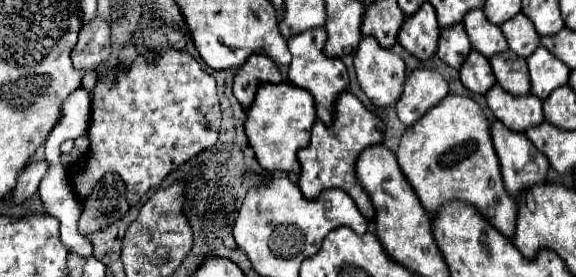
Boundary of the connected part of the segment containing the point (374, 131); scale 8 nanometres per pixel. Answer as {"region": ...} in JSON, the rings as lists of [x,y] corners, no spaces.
{"region":[[[349,91],[343,93],[343,97],[339,97],[339,109],[335,109],[335,113],[339,113],[339,117],[335,117],[335,125],[331,125],[331,129],[325,129],[325,125],[321,121],[317,121],[313,125],[309,145],[297,153],[299,163],[301,163],[299,189],[303,191],[305,199],[309,199],[309,201],[317,199],[327,189],[341,189],[355,201],[361,215],[371,221],[375,217],[375,209],[373,209],[369,195],[365,193],[365,189],[361,187],[361,183],[355,177],[355,163],[363,149],[383,143],[385,125],[379,117],[375,117],[371,111],[367,111],[363,107],[363,103]]]}

